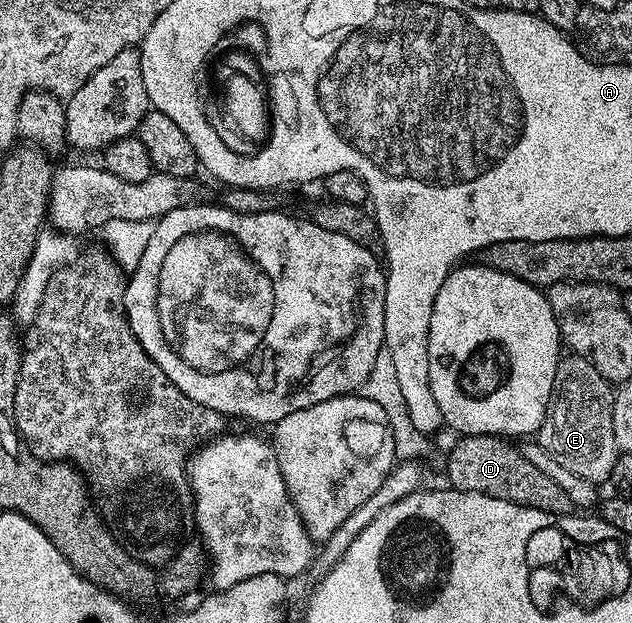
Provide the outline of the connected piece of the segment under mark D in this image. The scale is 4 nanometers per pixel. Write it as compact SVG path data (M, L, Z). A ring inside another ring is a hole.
M466 434L456 439L453 451L449 454L449 482L455 490L479 492L552 514L573 514L575 507L571 497L559 484L544 472L539 472L520 445L512 446L512 441L495 434Z

